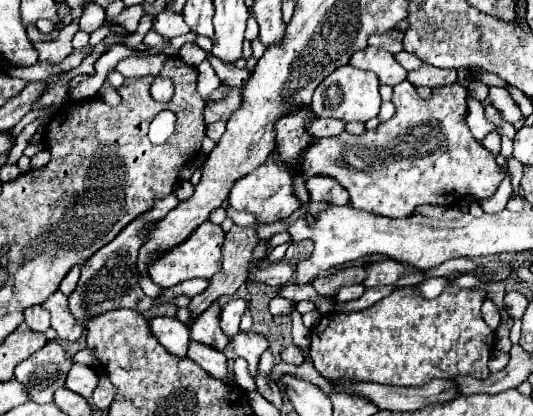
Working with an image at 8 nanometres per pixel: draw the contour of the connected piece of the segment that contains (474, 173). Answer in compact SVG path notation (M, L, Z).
M406 79L394 87L392 103L396 105L396 113L392 119L380 123L374 131L364 131L362 135L350 135L344 131L336 137L326 137L316 141L304 153L302 171L308 177L320 173L338 179L340 185L348 189L350 203L356 209L372 211L376 215L386 215L386 217L408 217L412 215L414 207L422 203L450 207L452 201L454 205L458 205L468 195L488 199L496 193L502 181L502 171L494 155L480 141L472 137L464 121L464 109L466 109L464 99L466 99L466 91L460 83L436 87L430 99L422 99L416 93L416 87Z

